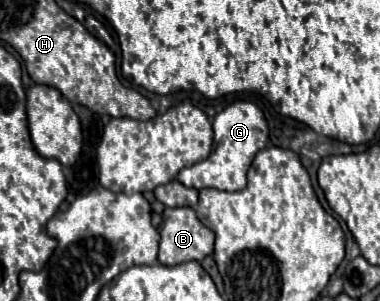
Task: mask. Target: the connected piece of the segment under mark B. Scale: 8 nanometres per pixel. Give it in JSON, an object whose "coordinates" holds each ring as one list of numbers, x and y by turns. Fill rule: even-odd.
{"coordinates":[[191,207,165,209,161,223,159,263,179,265,185,261,203,261,213,255,215,233,205,227]]}

